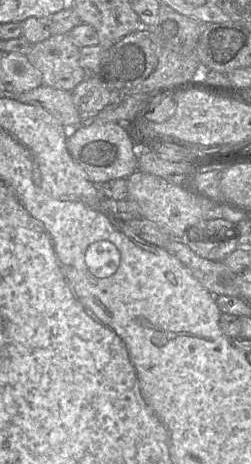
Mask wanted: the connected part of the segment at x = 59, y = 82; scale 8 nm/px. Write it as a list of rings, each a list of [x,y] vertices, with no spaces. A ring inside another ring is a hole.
[[[69,34],[52,35],[32,46],[26,55],[42,75],[42,86],[69,91],[87,77],[80,65],[80,49]]]

